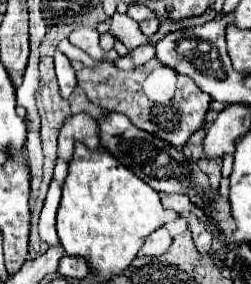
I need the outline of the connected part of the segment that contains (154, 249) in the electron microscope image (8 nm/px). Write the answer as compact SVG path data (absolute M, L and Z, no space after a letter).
M160 227L158 231L154 231L148 239L146 239L146 243L142 245L142 249L140 249L140 257L160 257L162 253L166 253L168 251L168 247L172 245L172 237L170 237L170 233L168 233L168 229L166 227Z

